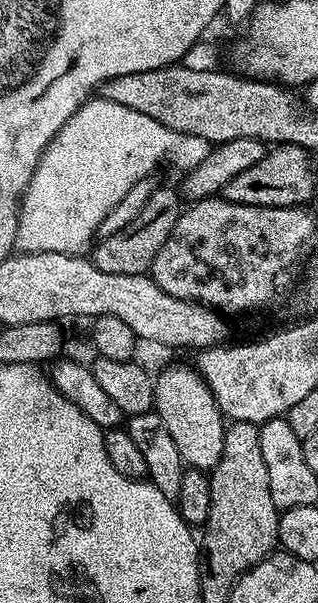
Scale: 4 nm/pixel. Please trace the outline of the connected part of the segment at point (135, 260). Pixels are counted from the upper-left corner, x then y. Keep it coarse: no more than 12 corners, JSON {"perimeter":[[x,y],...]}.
{"perimeter":[[159,185],[128,228],[101,239],[100,272],[147,273],[184,202]]}

